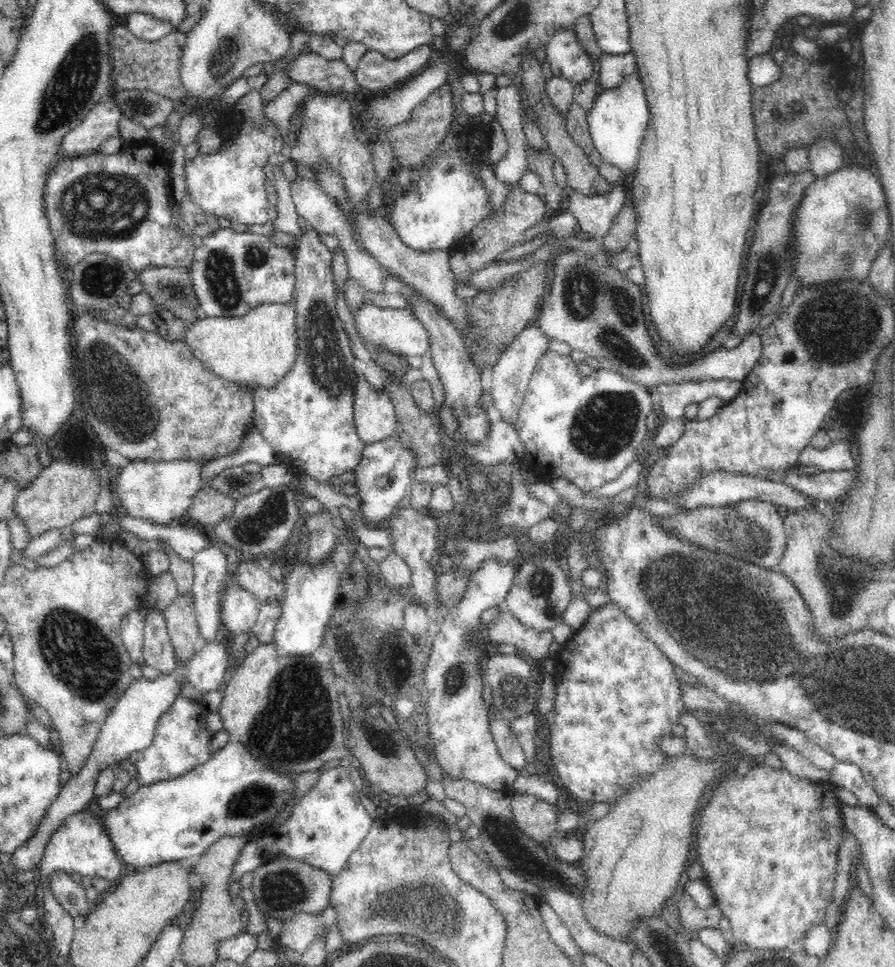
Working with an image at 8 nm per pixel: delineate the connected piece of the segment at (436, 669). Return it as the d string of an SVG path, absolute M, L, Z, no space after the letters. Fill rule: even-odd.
M488 557L481 562L479 568L470 576L470 584L466 588L462 600L446 615L442 625L435 631L433 647L424 670L424 685L428 693L426 700L428 735L432 739L435 758L443 772L452 778L465 778L478 782L490 790L512 788L519 771L502 760L497 749L493 734L489 729L489 711L484 701L484 681L478 663L478 649L474 645L474 636L482 627L485 631L485 621L481 619L486 609L504 605L507 592L511 588L518 568L511 560Z

